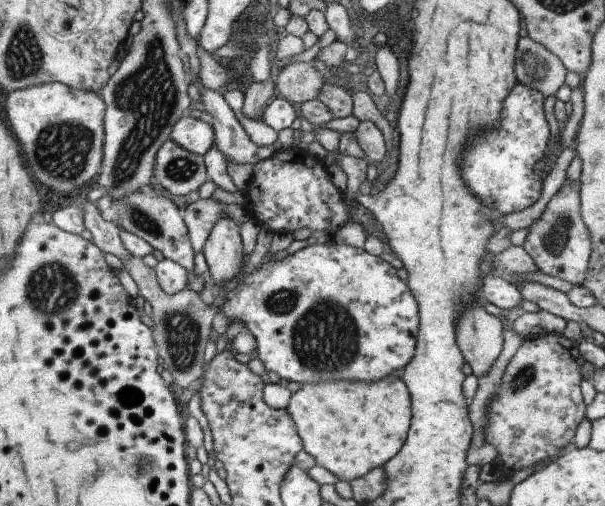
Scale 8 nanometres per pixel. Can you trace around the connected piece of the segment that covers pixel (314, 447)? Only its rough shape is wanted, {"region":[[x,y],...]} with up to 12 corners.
{"region":[[395,376],[305,383],[302,449],[345,482],[395,456],[411,420]]}

